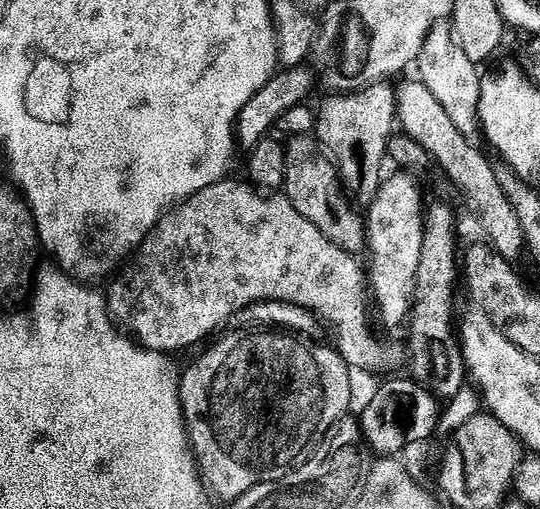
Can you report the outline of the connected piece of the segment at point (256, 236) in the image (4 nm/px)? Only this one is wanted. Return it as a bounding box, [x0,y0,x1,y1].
[108,178,403,374]

